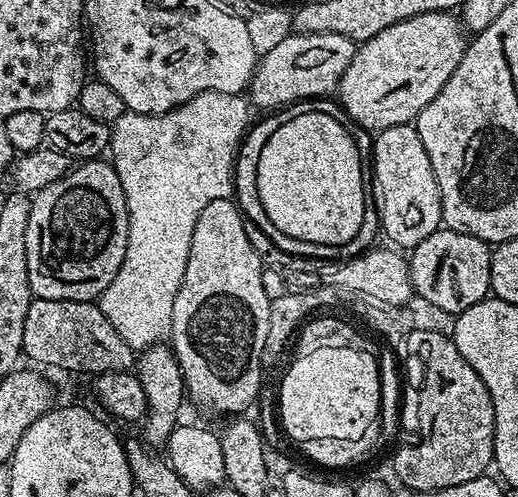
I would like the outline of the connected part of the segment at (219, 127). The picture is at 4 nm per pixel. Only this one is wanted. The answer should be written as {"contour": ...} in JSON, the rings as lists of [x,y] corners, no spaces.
{"contour":[[[200,92],[161,116],[125,111],[124,116],[111,125],[110,163],[126,194],[128,241],[126,258],[118,274],[114,274],[114,282],[110,282],[98,298],[98,303],[102,314],[110,318],[110,326],[114,326],[134,350],[150,348],[169,339],[174,298],[178,298],[178,286],[182,286],[182,274],[186,274],[194,222],[198,222],[198,214],[202,214],[210,202],[227,200],[233,195],[236,154],[250,127],[248,108],[249,101],[243,95]]]}

